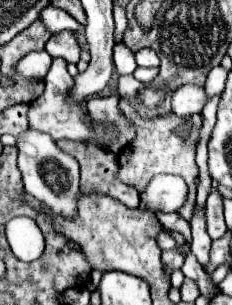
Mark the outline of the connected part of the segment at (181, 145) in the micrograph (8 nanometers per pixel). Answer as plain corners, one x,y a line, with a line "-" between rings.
121,100
119,102
119,110
125,114
125,118
129,118
137,130
135,138
125,146
125,150
121,150
117,154
117,164
119,164
119,180
143,190
150,182
153,176
157,174
179,174
185,182
187,182
187,200
183,204
183,208
179,208
179,214
183,218
189,220
191,212
193,212
193,204
195,204
195,178
197,178
197,164
195,164
195,148
197,148
197,140
199,140
199,128
203,124
201,114
189,116
189,118
179,118
173,112
165,114
161,118
153,118
153,120
145,120
141,116
137,116
129,104
129,100

